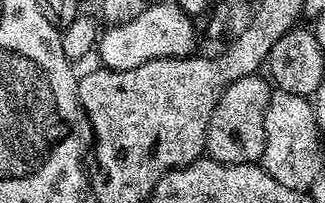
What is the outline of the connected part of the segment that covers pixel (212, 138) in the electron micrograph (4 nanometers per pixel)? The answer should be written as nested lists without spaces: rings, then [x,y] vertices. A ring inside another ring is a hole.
[[[260,73],[238,77],[238,81],[224,90],[222,97],[218,97],[218,105],[214,105],[214,113],[210,113],[204,146],[207,158],[230,165],[260,163],[263,160],[266,149],[264,118],[273,90],[273,84]]]

